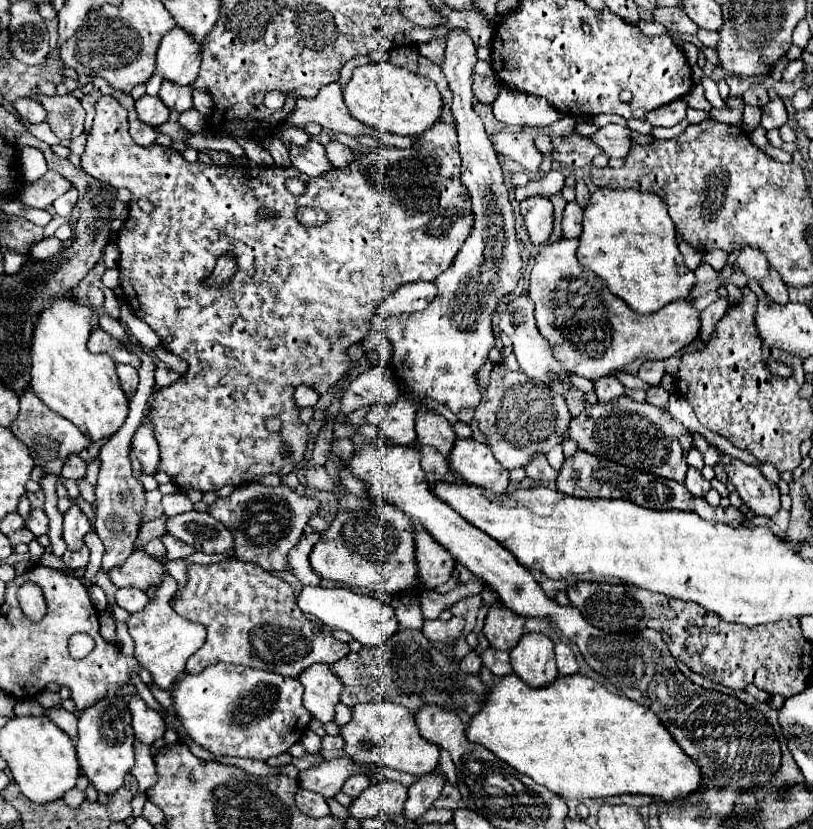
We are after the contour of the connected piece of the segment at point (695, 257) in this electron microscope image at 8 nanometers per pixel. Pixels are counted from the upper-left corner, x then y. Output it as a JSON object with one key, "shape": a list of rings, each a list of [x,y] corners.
{"shape":[[[681,242],[678,245],[679,250],[681,250],[681,254],[683,256],[683,262],[685,262],[685,266],[687,268],[691,268],[691,270],[695,270],[699,264],[701,264],[701,252],[699,250],[695,250],[695,248],[689,248],[687,246],[687,242]]]}

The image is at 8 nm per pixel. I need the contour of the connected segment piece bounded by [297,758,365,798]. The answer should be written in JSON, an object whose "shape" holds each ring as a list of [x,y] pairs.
{"shape":[[[333,758],[333,760],[323,760],[317,766],[311,766],[307,770],[299,772],[299,786],[311,792],[317,792],[325,798],[335,796],[343,782],[353,776],[361,774],[365,770],[365,764],[353,764],[349,758]]]}

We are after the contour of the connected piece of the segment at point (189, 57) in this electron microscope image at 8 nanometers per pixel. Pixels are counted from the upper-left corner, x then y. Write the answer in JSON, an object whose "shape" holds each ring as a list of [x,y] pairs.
{"shape":[[[179,28],[167,32],[157,50],[157,74],[173,84],[191,86],[199,76],[199,66],[201,46],[195,46]]]}

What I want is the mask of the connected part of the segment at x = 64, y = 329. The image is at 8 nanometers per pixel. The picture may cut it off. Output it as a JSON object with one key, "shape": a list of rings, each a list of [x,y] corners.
{"shape":[[[65,290],[59,292],[51,304],[39,314],[35,320],[33,330],[33,342],[31,342],[31,386],[41,402],[45,402],[51,410],[55,410],[59,416],[73,422],[83,434],[87,434],[93,442],[115,434],[115,430],[125,422],[127,418],[127,398],[119,386],[119,378],[115,374],[115,362],[111,356],[99,356],[91,354],[87,348],[89,332],[91,332],[91,316],[93,310],[85,302],[79,302],[75,292]]]}

